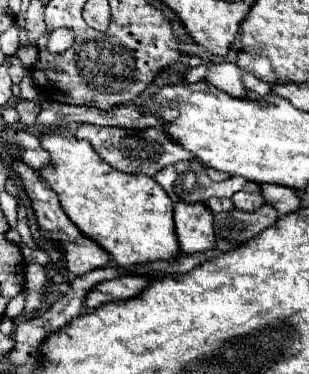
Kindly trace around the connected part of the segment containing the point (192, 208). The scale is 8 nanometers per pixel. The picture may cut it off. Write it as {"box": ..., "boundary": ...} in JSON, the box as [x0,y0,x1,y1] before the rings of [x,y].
{"box":[174,203,214,255],"boundary":[[[176,203],[174,231],[178,237],[180,255],[204,253],[214,249],[212,213],[202,203]]]}

